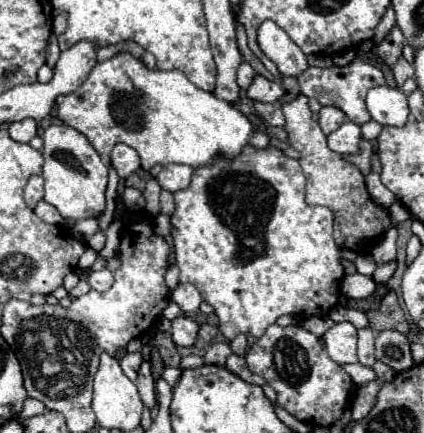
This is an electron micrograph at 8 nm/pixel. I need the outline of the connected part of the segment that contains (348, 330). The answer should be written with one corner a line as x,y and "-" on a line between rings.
336,324
324,334
326,352
338,364
350,364
358,360
356,340
358,340
358,330
352,324

